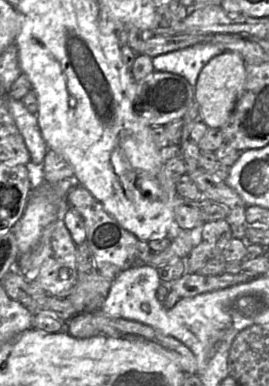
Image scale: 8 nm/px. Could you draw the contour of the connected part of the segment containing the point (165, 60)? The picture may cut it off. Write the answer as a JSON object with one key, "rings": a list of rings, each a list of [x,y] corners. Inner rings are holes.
{"rings":[[[199,43],[183,49],[164,53],[152,58],[155,71],[170,72],[184,77],[193,87],[196,85],[203,67],[216,55],[225,51],[212,43]]]}

